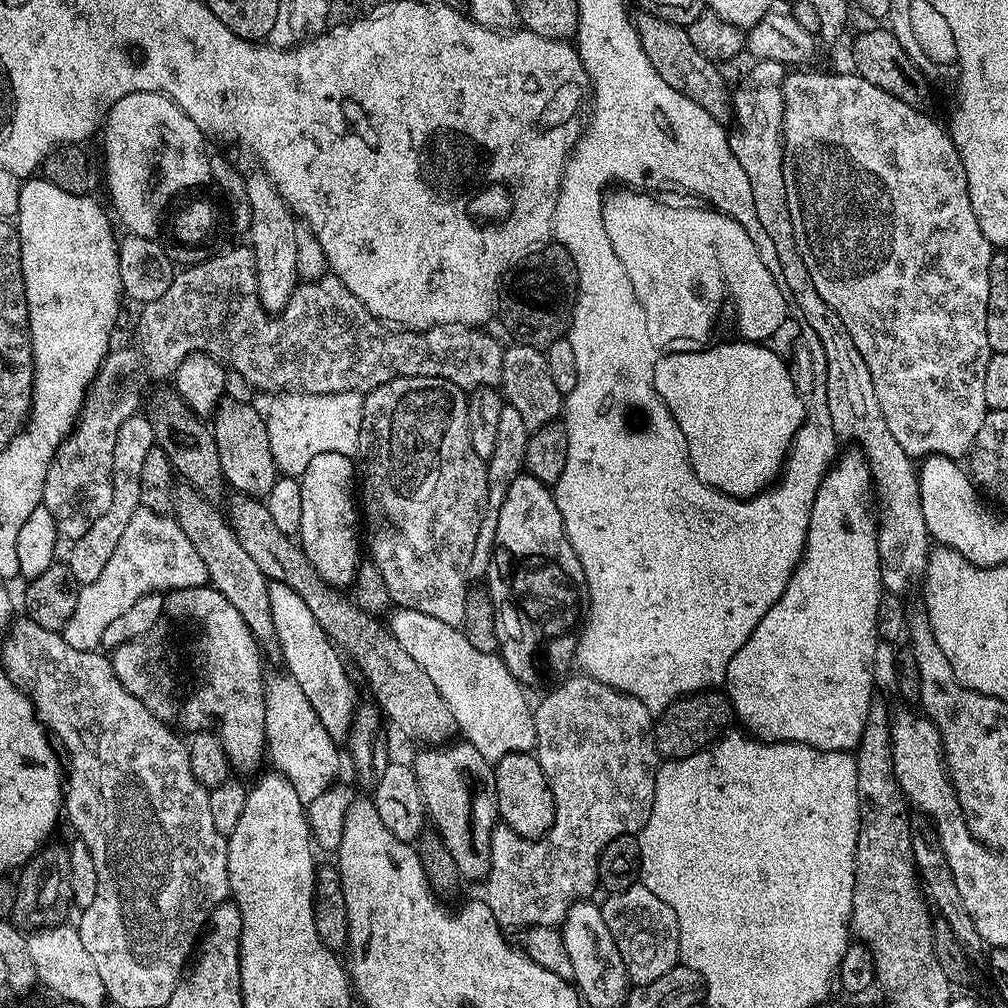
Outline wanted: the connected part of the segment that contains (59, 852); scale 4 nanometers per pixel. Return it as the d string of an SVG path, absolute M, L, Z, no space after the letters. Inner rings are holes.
M49 842L19 869L16 901L11 919L24 930L54 928L69 919L68 911L73 911L72 887L70 886L69 845Z

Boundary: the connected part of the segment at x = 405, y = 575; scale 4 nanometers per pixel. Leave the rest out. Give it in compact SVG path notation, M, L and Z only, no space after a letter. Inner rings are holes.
M396 376L390 382L380 384L377 388L373 388L367 393L362 400L364 406L364 417L360 423L360 447L358 449L358 492L362 497L362 520L368 523L368 540L366 536L366 548L370 551L370 558L378 566L378 571L382 573L382 582L386 582L386 590L390 594L392 604L396 608L409 608L410 610L418 610L418 614L426 614L430 618L438 618L438 622L446 622L447 624L463 625L464 615L466 614L466 594L470 587L468 579L468 571L470 570L470 558L474 554L474 542L478 542L478 526L480 525L480 515L484 513L484 503L486 502L486 470L487 463L478 458L478 454L474 454L474 446L470 446L470 426L468 425L468 396L465 389L457 386L454 382L443 380L442 378L426 378L425 376Z

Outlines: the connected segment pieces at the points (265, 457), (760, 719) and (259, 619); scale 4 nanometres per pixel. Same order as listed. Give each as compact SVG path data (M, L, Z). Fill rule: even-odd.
M225 399L211 421L212 436L218 446L218 458L222 462L222 474L229 485L236 487L241 496L267 497L270 486L278 479L276 463L270 454L268 421L252 404Z
M851 451L837 455L822 486L818 486L804 553L786 590L782 590L782 598L766 610L762 622L754 626L754 634L728 663L723 687L735 719L765 742L803 742L823 752L852 752L868 724L868 712L874 703L872 667L876 664L876 619L882 595L876 541L878 520L873 509L868 509L874 488L872 471L863 452Z
M180 486L175 489L176 502L174 505L174 519L180 528L194 542L194 550L198 550L198 558L206 562L206 570L211 587L217 588L238 614L242 614L242 622L250 630L250 634L265 653L277 651L274 617L270 614L270 600L268 594L268 580L258 570L258 566L250 559L250 554L242 550L242 542L232 532L232 525L225 515L216 512L217 505L213 501L201 496L191 486Z

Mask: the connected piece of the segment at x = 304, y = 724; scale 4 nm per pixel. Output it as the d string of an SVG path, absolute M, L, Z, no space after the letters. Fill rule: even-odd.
M282 674L268 680L264 692L264 736L266 754L273 769L286 777L304 805L312 803L335 783L340 770L337 743L322 726L298 682Z

